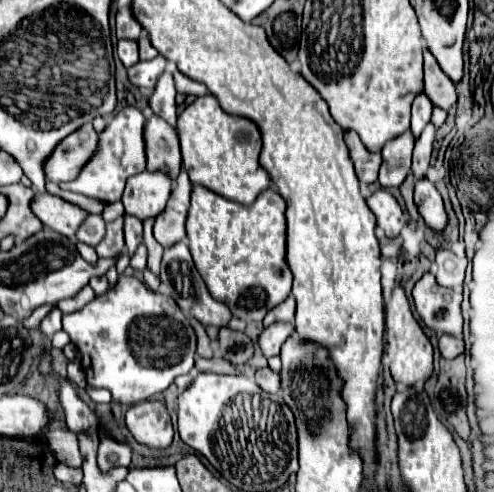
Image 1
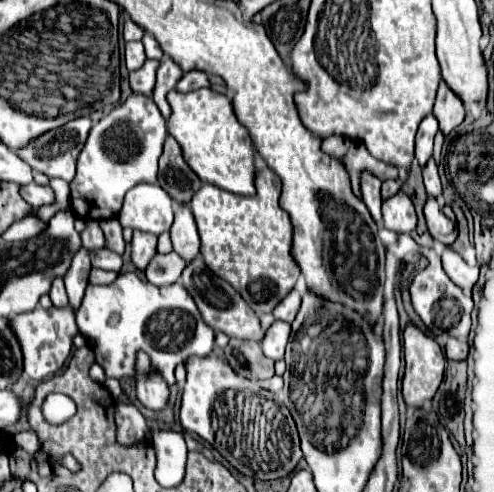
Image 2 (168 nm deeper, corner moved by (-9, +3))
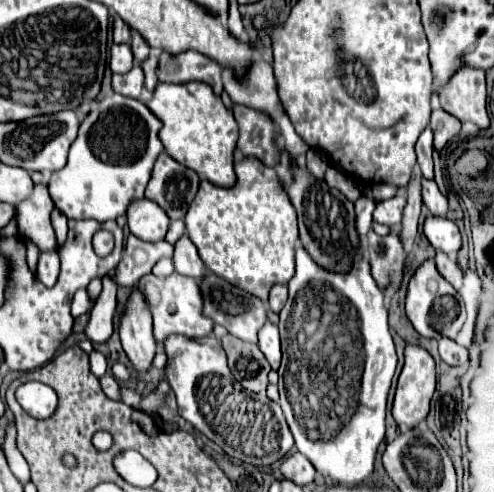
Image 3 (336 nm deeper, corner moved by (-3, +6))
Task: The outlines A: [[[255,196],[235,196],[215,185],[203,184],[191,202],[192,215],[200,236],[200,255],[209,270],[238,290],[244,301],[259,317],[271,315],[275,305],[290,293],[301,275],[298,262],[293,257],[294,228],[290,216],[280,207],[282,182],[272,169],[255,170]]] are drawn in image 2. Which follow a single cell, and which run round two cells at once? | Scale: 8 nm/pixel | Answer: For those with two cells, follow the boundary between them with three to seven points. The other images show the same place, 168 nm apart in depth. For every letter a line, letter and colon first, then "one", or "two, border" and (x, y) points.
A: one

